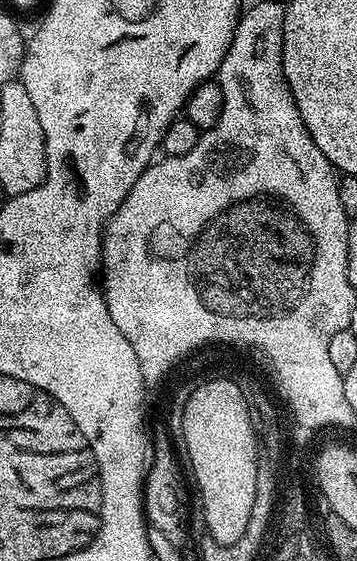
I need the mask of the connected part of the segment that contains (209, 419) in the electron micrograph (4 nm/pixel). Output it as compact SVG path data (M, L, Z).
M232 378L206 380L204 384L198 386L191 394L189 400L185 404L185 412L178 419L180 432L184 435L184 448L188 451L188 460L192 463L192 476L196 479L196 488L200 491L200 508L204 511L204 524L208 527L207 535L213 540L217 540L219 544L233 544L238 542L238 538L242 538L242 534L246 534L246 526L250 522L251 510L254 507L254 498L256 492L256 459L257 459L257 438L254 426L251 424L250 410L247 408L246 398L243 392L236 385Z

